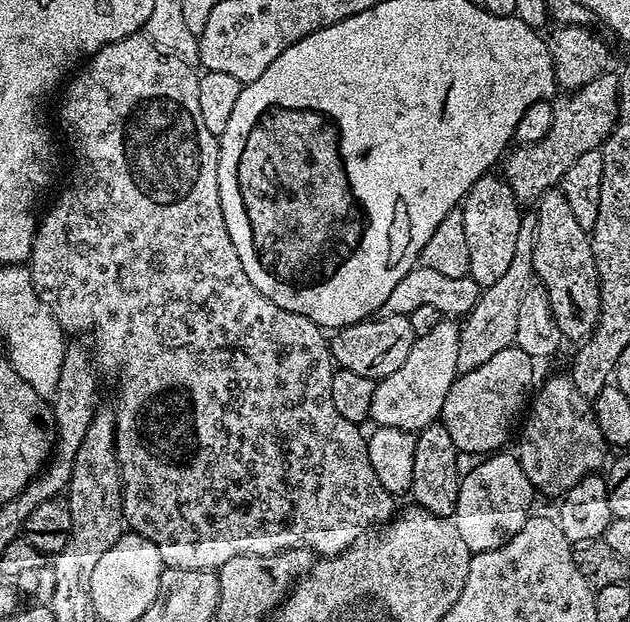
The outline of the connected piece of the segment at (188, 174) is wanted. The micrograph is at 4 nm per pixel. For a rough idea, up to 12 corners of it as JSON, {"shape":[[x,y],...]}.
{"shape":[[199,75],[70,76],[29,270],[164,567],[396,514],[221,213]]}

